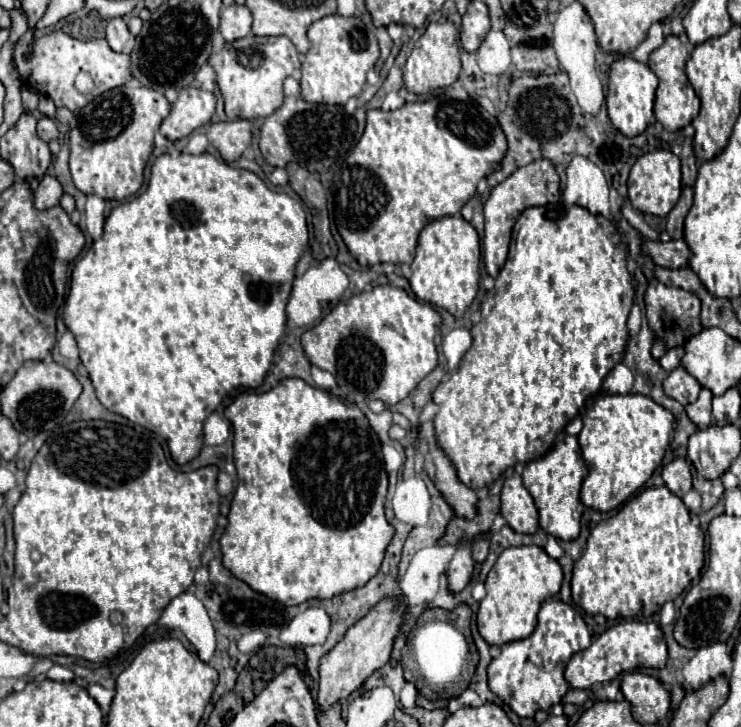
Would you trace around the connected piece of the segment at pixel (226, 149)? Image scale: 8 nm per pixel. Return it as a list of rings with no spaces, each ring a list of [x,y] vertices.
[[[232,120],[212,124],[206,132],[210,144],[220,152],[224,162],[234,162],[252,142],[252,124],[248,120]]]

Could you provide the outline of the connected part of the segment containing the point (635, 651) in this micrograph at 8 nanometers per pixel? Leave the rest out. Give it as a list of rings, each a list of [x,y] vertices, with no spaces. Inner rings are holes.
[[[624,620],[604,634],[600,634],[590,648],[574,654],[564,670],[564,678],[568,680],[570,688],[586,690],[594,684],[614,680],[622,672],[630,672],[636,668],[664,668],[668,660],[668,650],[664,642],[664,634],[656,622],[638,622],[638,620]]]

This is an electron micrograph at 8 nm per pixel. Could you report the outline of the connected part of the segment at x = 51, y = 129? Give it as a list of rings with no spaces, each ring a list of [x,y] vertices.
[[[40,118],[38,120],[38,136],[44,140],[44,142],[50,142],[54,138],[58,138],[58,130],[56,130],[56,124],[50,120],[50,118]]]

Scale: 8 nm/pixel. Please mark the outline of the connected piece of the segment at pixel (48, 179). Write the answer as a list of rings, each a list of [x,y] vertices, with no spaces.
[[[46,174],[42,178],[38,190],[34,192],[34,204],[36,204],[36,208],[40,208],[40,210],[52,208],[52,206],[56,206],[60,202],[60,198],[62,198],[62,186],[60,186],[60,182],[54,176]]]

